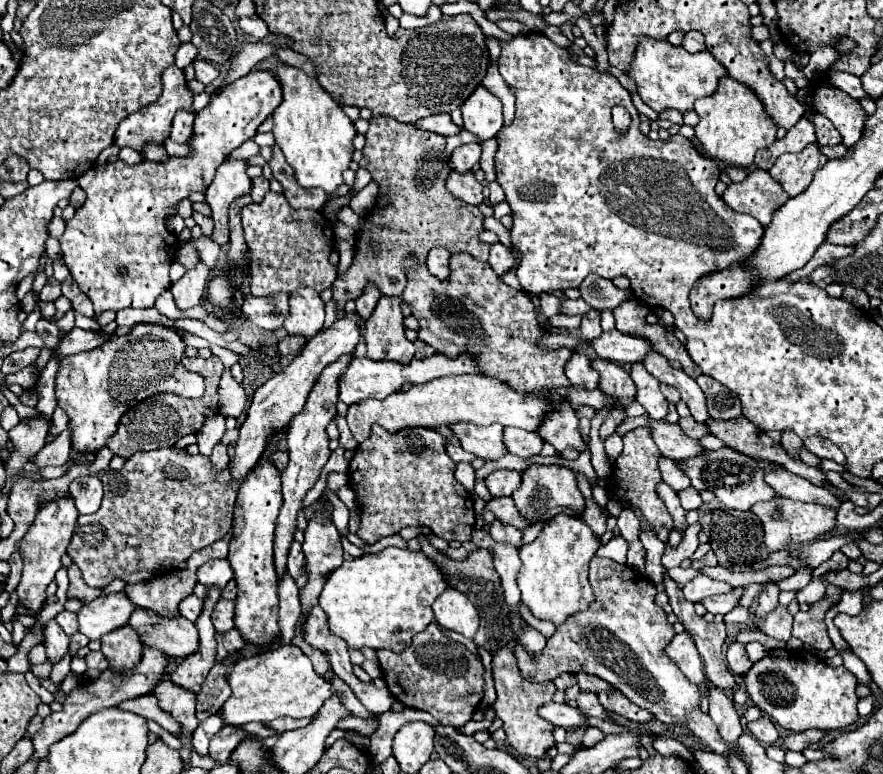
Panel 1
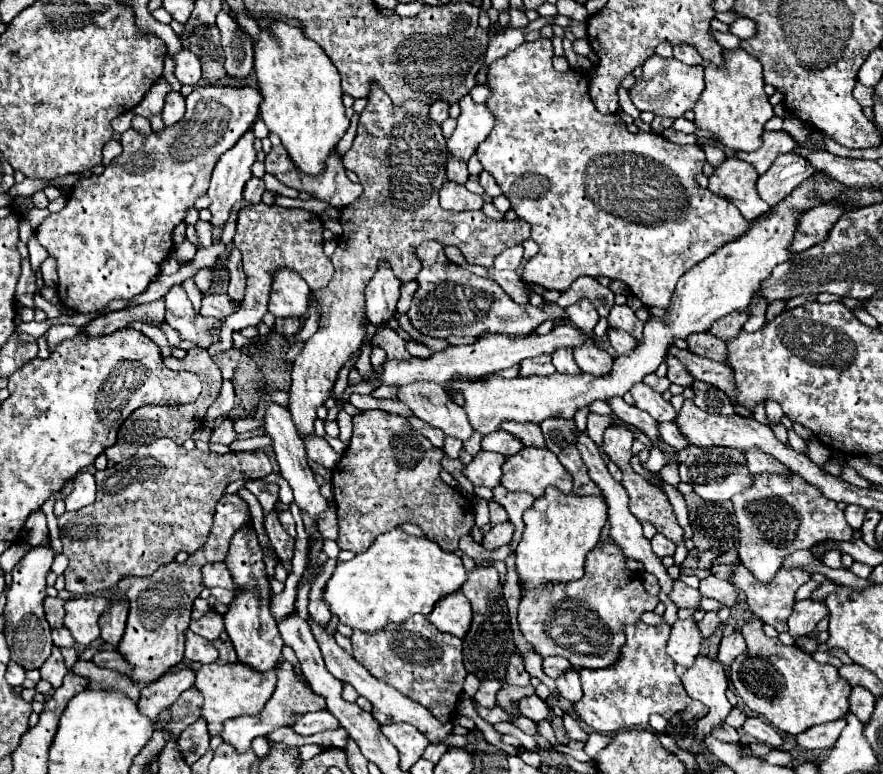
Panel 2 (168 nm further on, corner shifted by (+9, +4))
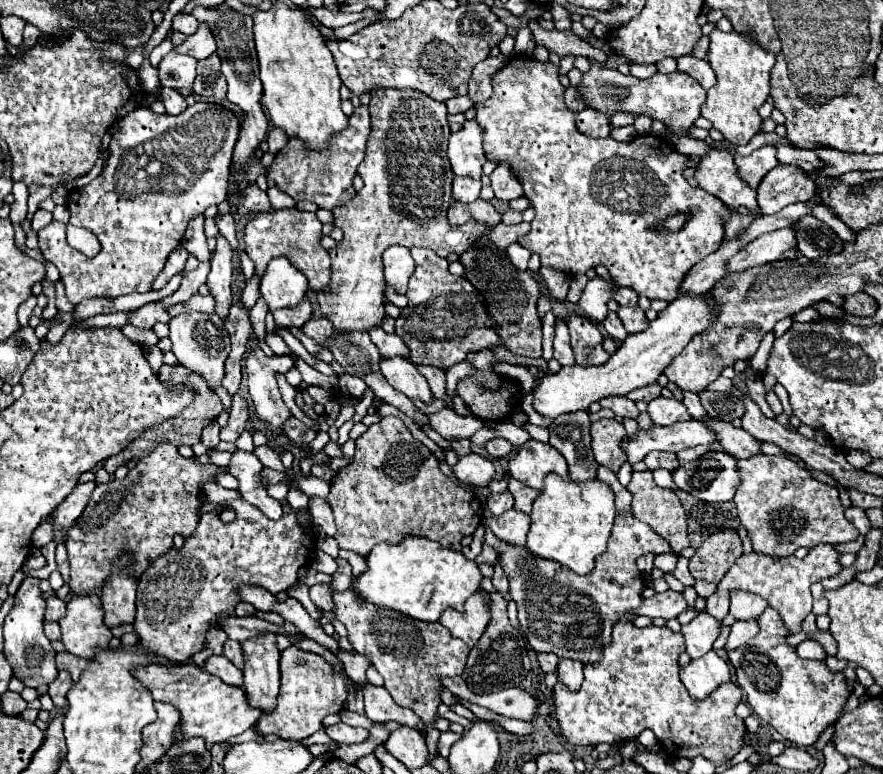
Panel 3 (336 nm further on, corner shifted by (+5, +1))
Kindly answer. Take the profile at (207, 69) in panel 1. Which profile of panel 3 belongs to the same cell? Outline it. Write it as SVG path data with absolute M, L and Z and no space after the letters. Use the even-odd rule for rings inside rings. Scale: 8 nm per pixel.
M169 51L159 63L161 85L173 89L191 89L195 81L195 65L197 61L189 55Z

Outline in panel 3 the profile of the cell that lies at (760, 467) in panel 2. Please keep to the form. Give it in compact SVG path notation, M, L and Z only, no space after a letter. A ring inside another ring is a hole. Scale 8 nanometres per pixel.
M705 417L703 423L711 431L715 431L721 447L735 459L747 459L747 457L753 457L759 453L759 441L755 437L751 437L747 431L743 431L741 427L735 427L727 421L719 421L713 417Z

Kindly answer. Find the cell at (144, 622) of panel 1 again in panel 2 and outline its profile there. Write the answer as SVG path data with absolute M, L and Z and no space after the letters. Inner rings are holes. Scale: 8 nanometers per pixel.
M187 630L185 636L185 658L191 662L211 664L217 660L217 650L209 640L203 640L201 636L195 636L191 630Z

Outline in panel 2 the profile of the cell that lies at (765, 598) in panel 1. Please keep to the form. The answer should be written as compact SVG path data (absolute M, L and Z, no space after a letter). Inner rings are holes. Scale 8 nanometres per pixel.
M759 474L753 478L753 488L731 498L739 522L741 564L761 582L769 584L781 568L783 558L797 550L809 550L819 540L851 542L853 528L847 524L843 512L835 502L827 500L817 488L807 484L801 476Z

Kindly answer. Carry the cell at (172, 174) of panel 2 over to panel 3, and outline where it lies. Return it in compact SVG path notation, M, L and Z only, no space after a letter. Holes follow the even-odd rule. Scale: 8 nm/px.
M195 103L187 107L181 115L157 115L147 107L137 107L131 115L119 119L119 131L111 137L107 165L89 185L75 193L69 193L67 207L71 211L69 223L91 231L99 243L101 251L95 257L85 257L77 249L69 247L65 239L65 223L51 221L39 231L39 249L47 261L51 261L59 273L65 287L65 295L71 303L81 303L89 297L119 297L133 291L151 291L151 283L157 279L165 267L167 257L175 247L181 245L187 223L203 213L209 205L219 205L227 199L231 157L233 147L239 137L241 119L227 109L211 111L211 103Z

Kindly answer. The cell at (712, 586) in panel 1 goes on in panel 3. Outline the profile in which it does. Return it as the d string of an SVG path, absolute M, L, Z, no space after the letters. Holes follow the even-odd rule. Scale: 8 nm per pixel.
M733 591L731 593L731 615L735 619L757 619L765 609L769 607L769 603L749 591Z

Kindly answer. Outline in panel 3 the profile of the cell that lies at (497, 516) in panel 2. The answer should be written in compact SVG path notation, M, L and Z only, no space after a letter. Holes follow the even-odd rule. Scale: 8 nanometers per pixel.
M503 491L503 493L495 493L487 499L487 507L493 515L501 515L503 511L511 509L513 507L513 495L509 491Z

